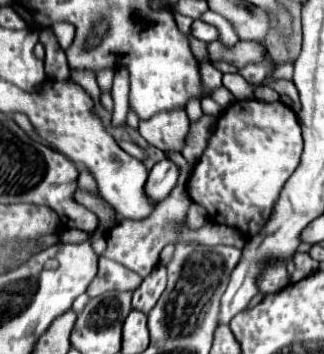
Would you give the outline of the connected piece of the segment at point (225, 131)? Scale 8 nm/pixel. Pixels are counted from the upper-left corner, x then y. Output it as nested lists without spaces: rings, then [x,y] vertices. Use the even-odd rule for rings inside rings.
[[[257,99],[235,101],[217,119],[209,147],[189,177],[189,197],[207,209],[213,223],[237,227],[245,237],[253,237],[269,219],[281,187],[297,169],[301,151],[301,125],[287,105]]]

